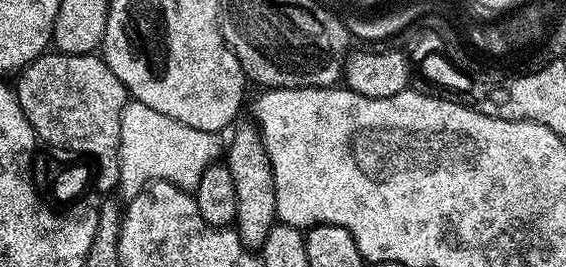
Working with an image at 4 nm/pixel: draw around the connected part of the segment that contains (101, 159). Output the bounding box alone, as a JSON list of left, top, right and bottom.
[16,50,128,194]

